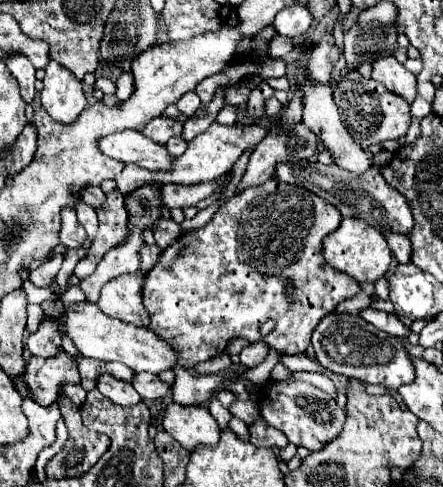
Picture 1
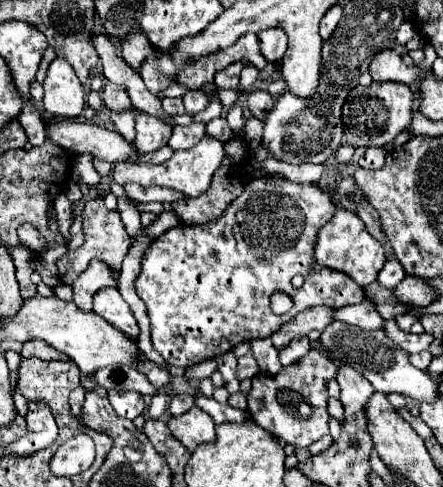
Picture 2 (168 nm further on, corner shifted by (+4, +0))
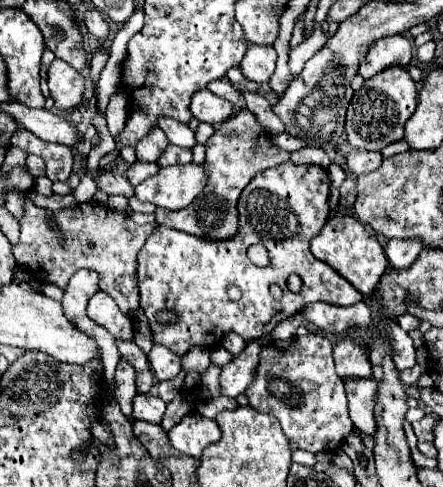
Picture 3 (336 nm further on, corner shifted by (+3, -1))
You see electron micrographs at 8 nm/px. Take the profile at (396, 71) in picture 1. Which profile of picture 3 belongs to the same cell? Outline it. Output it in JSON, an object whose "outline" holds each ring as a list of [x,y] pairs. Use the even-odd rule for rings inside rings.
{"outline":[[[395,35],[393,39],[377,39],[369,49],[365,61],[359,65],[359,75],[369,79],[389,67],[409,65],[413,57],[413,45],[407,37]]]}

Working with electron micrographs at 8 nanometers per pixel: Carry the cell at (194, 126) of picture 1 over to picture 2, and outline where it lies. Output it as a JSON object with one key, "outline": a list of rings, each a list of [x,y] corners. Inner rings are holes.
{"outline":[[[190,124],[190,126],[176,126],[172,132],[172,138],[168,142],[168,146],[178,152],[178,150],[188,150],[192,146],[196,146],[196,142],[200,142],[200,138],[204,138],[206,126],[204,124]]]}

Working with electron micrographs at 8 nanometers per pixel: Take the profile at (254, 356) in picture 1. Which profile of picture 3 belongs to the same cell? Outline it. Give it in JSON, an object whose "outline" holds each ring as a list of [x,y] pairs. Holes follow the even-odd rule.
{"outline":[[[251,341],[245,345],[241,355],[233,357],[233,361],[221,369],[221,393],[223,395],[237,397],[239,393],[245,393],[245,389],[253,383],[253,377],[257,373],[259,353],[261,353],[259,341]]]}

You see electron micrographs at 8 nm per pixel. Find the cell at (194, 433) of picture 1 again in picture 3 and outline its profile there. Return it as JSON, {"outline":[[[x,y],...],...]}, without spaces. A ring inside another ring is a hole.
{"outline":[[[197,413],[185,415],[171,431],[169,441],[171,445],[181,451],[183,455],[199,459],[203,449],[211,443],[217,443],[221,439],[221,429],[213,419],[207,419]]]}

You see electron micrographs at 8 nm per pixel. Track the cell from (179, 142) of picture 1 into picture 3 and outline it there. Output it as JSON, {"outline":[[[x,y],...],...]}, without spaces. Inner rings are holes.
{"outline":[[[135,161],[129,169],[127,169],[127,177],[129,181],[133,183],[133,187],[141,181],[145,181],[147,177],[155,175],[159,171],[159,165],[157,163],[143,163],[143,161]]]}

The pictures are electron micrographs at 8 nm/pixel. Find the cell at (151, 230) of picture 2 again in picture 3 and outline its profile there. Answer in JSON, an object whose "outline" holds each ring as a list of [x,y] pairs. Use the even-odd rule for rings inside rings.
{"outline":[[[31,199],[25,203],[25,215],[21,217],[21,237],[13,247],[13,255],[17,263],[25,265],[35,277],[41,281],[53,283],[61,289],[67,287],[69,279],[79,269],[93,269],[101,275],[99,287],[109,293],[119,309],[127,317],[135,317],[135,309],[139,307],[139,291],[137,291],[137,253],[145,245],[147,237],[159,227],[157,221],[137,225],[129,215],[113,211],[97,201],[81,203],[75,209],[59,209],[53,211],[53,217],[63,231],[63,241],[57,241],[55,233],[47,223],[47,211],[37,207]]]}

